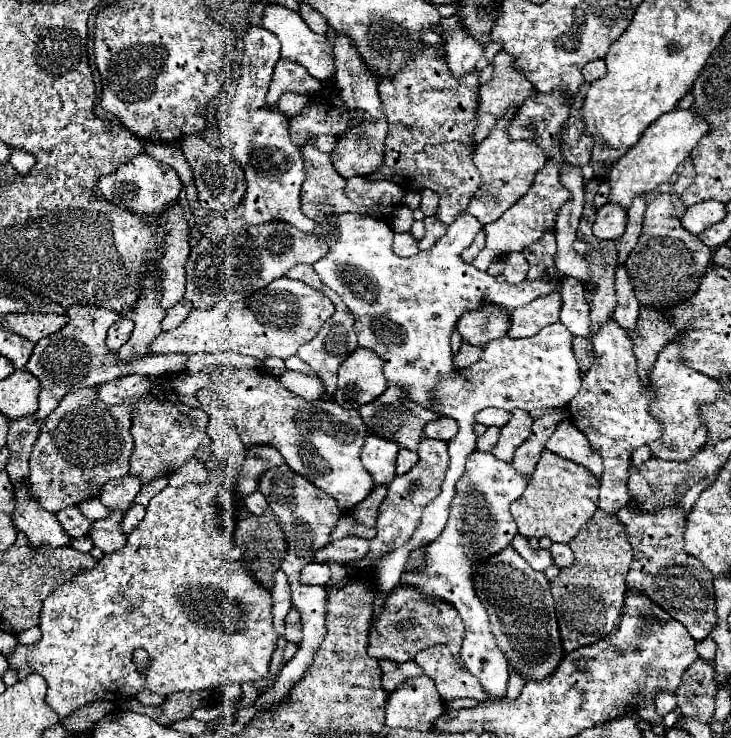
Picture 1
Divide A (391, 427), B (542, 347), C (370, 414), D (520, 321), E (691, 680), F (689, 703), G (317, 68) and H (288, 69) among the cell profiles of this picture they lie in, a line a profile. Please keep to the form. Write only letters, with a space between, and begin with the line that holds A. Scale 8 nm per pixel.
A C
B
D
E F
G
H

